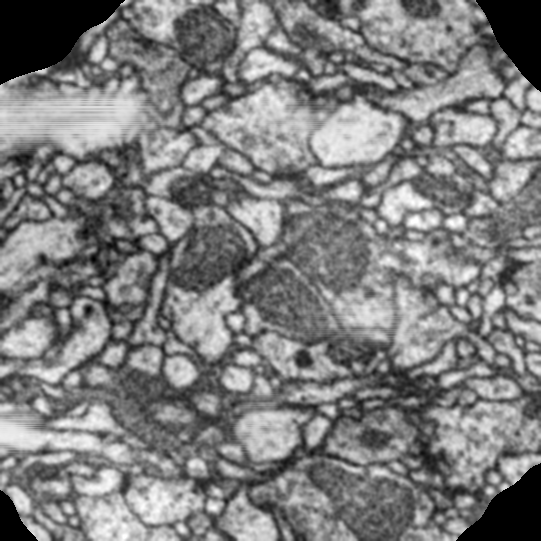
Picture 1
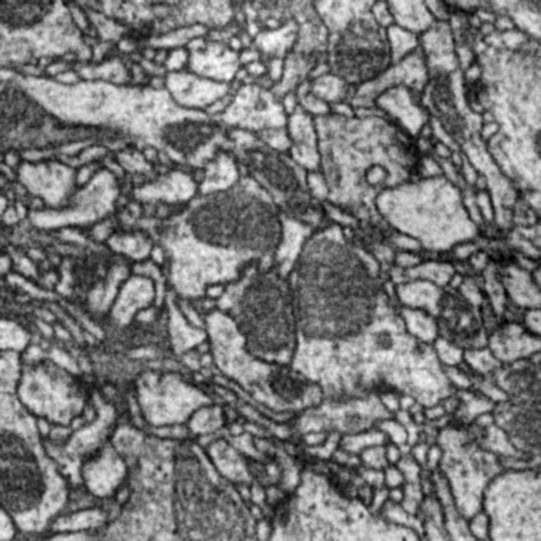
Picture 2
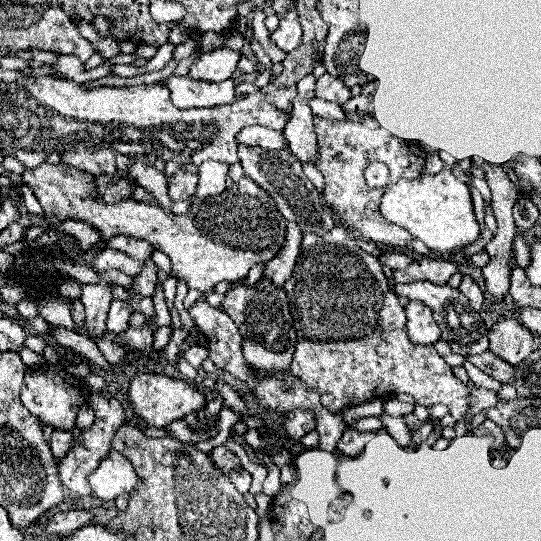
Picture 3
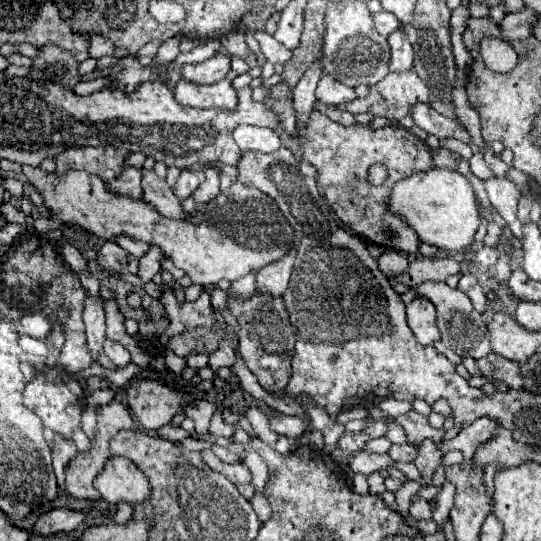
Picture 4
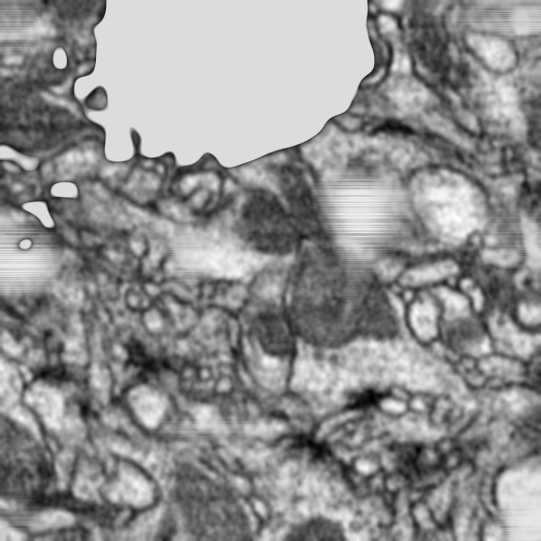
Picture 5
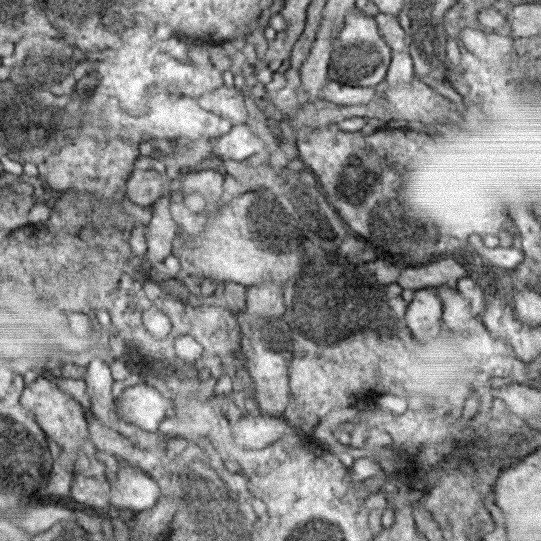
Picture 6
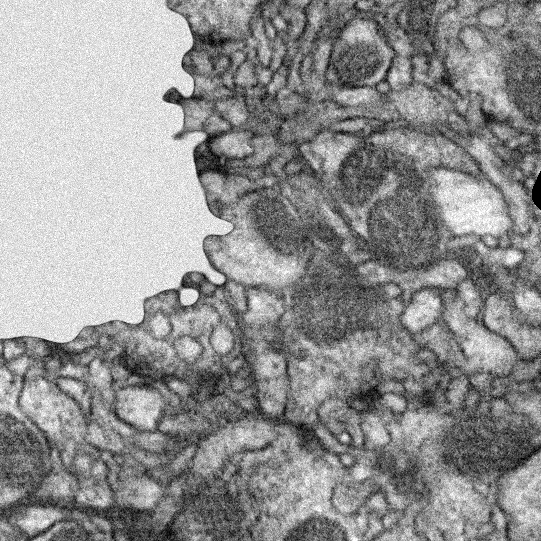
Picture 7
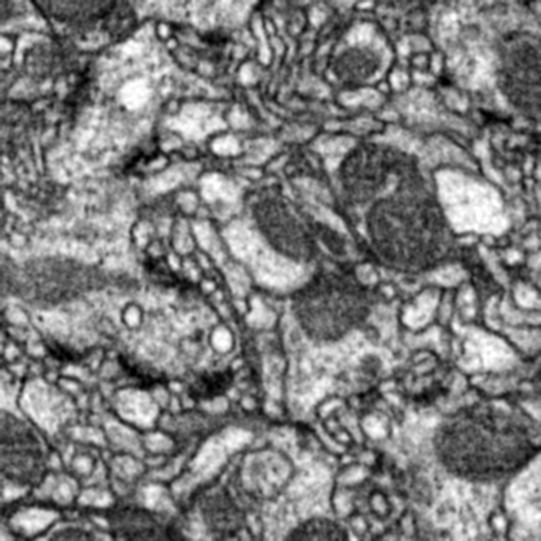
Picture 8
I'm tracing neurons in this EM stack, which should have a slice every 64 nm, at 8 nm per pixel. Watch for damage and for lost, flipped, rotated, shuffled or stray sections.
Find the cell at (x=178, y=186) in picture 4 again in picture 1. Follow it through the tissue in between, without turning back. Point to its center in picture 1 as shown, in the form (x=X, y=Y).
(x=130, y=287)

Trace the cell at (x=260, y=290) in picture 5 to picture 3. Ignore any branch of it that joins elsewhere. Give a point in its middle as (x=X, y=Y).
(x=279, y=269)

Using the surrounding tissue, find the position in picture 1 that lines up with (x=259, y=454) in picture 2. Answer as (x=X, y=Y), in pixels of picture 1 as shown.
(x=374, y=422)

